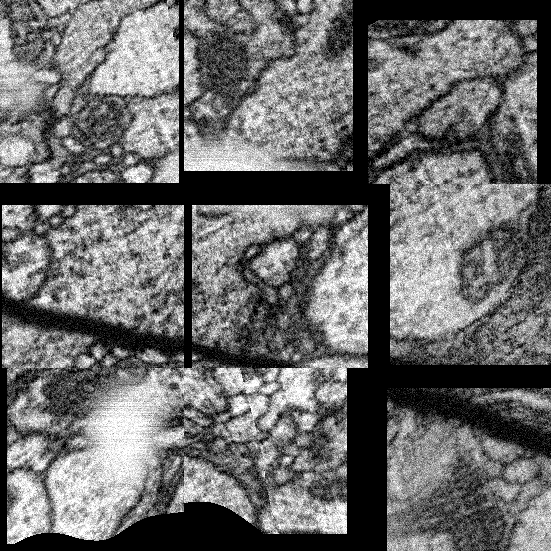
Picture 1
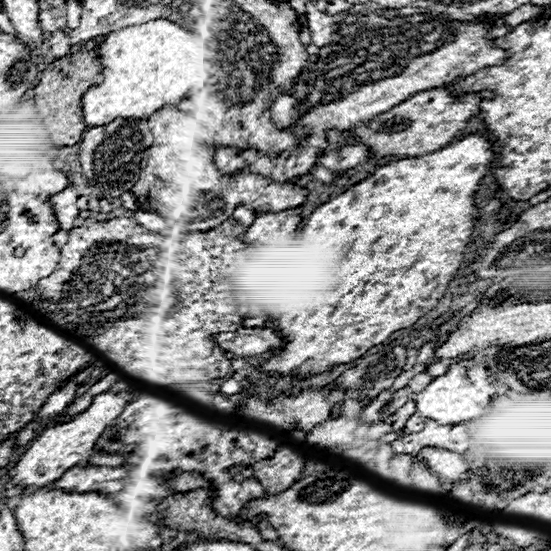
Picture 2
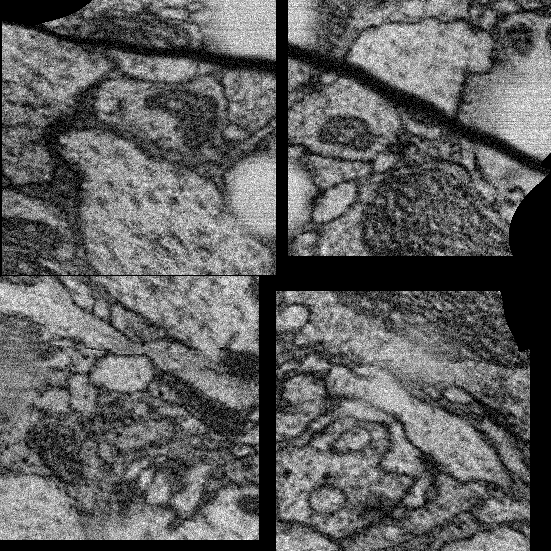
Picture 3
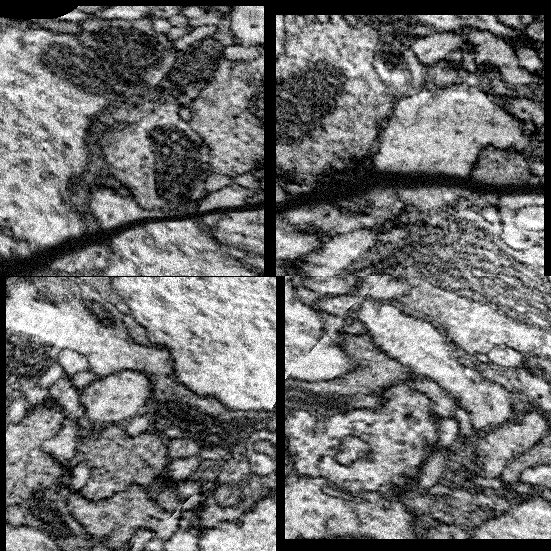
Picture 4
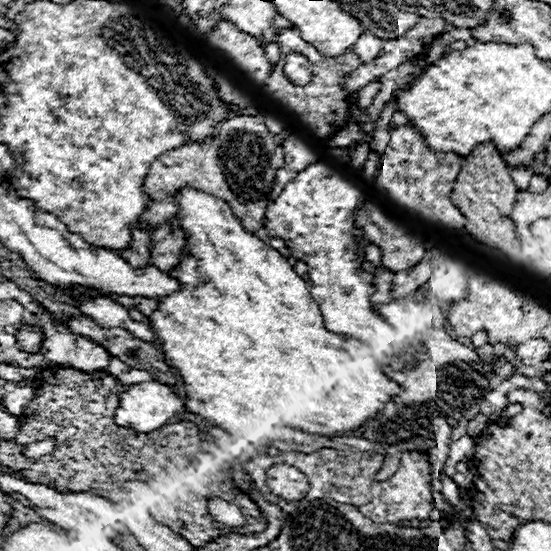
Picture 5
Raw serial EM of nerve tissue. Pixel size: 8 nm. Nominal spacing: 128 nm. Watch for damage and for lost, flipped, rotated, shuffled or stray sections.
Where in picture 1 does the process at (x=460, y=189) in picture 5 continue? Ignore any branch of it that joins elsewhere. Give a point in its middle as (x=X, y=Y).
(x=91, y=26)

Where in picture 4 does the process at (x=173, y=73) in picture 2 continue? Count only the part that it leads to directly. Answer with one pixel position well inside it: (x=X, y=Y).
(x=440, y=137)

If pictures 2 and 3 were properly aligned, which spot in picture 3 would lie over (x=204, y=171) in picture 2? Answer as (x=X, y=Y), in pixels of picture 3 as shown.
(x=330, y=100)

